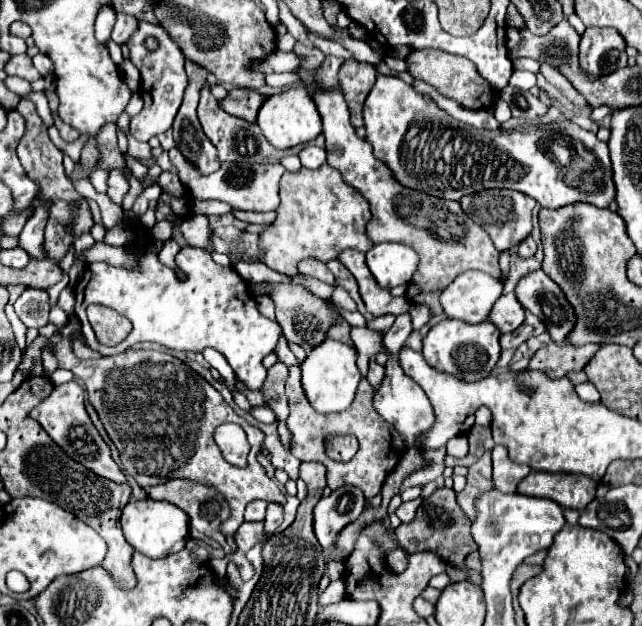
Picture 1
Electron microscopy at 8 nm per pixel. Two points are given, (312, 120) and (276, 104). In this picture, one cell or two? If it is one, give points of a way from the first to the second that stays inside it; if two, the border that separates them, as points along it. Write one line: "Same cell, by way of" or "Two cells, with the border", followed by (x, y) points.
Same cell, by way of (294, 115)

